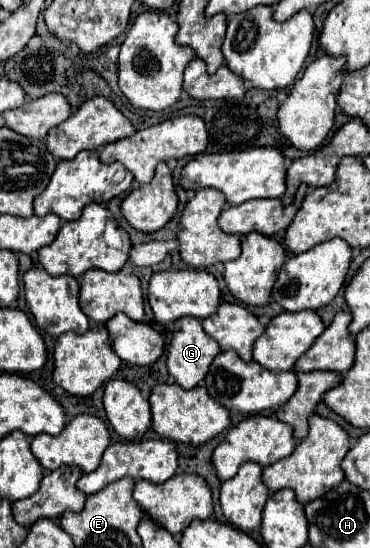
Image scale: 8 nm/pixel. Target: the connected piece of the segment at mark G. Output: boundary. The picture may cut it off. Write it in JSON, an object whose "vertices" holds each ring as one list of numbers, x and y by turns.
{"vertices":[[182,317,174,323,168,351,168,371,184,389,196,387,208,373,220,347,202,329,200,319]]}

